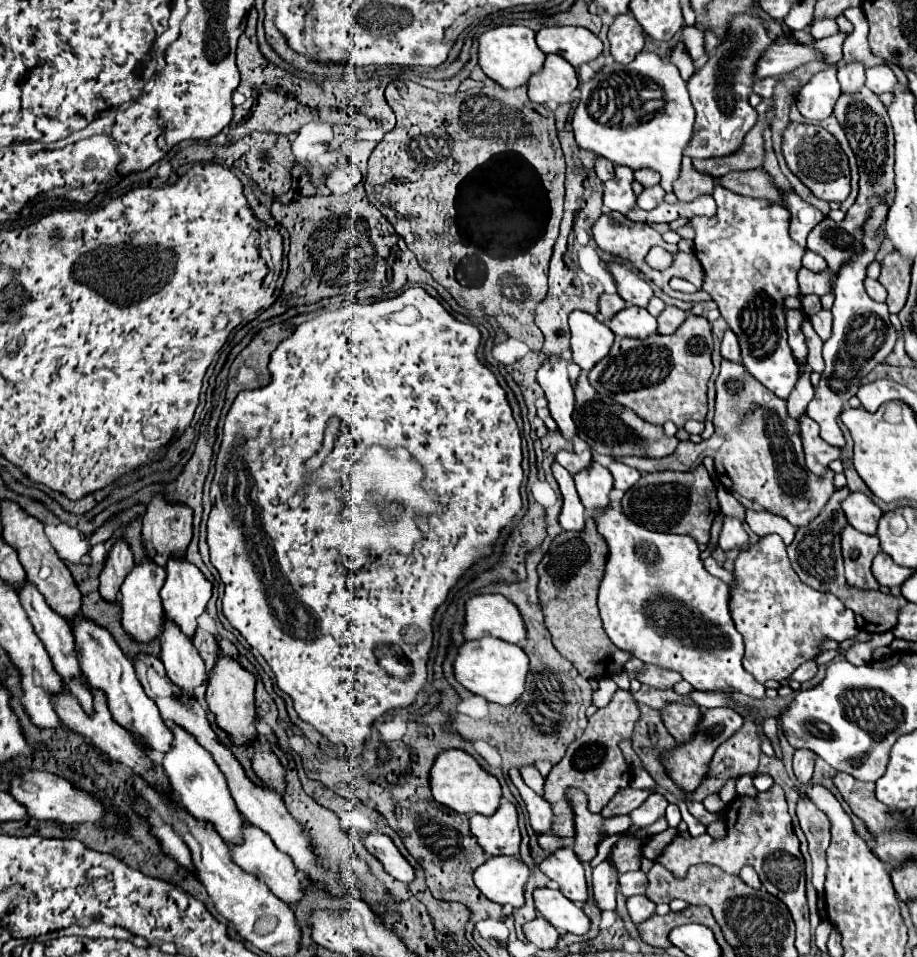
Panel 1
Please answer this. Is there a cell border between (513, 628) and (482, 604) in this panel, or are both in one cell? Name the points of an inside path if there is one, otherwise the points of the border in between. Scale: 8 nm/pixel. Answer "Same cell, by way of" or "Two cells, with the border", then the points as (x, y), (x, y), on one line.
Same cell, by way of (495, 620)

